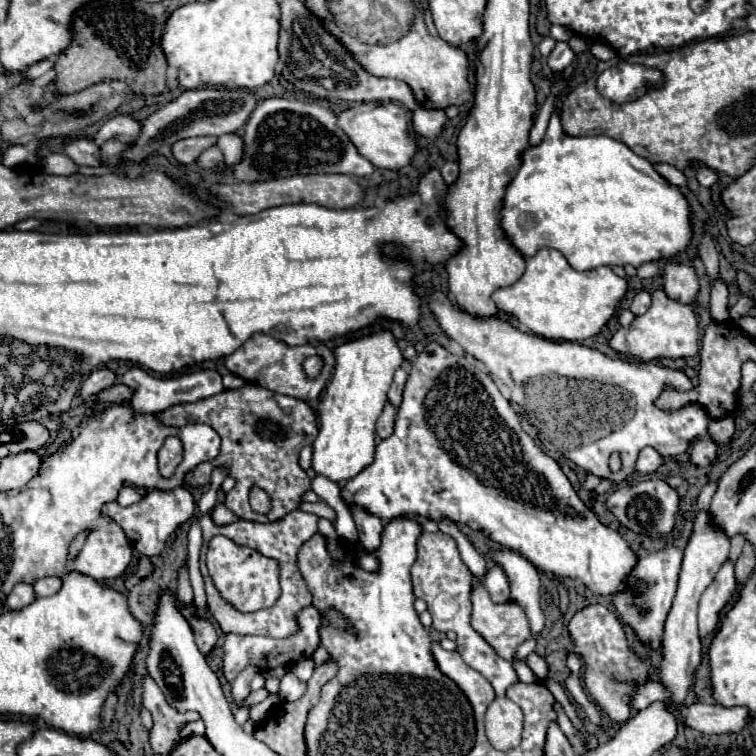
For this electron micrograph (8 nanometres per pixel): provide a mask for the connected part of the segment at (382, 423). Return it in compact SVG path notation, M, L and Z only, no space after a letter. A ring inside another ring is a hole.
M387 401L387 405L385 405L383 413L381 413L381 415L379 415L379 419L377 419L377 435L379 435L381 439L385 439L385 437L389 437L389 435L393 433L395 413L397 413L397 409Z

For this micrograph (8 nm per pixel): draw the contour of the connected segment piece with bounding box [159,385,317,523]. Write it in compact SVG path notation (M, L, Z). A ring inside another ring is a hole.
M245 385L241 389L223 391L209 399L195 403L173 405L167 411L159 413L163 425L183 427L187 423L207 423L221 435L221 453L213 463L203 463L187 473L185 485L205 485L211 477L213 467L227 467L229 475L237 485L225 495L225 505L239 519L271 523L283 519L287 513L295 511L303 503L303 493L311 489L311 479L299 467L299 451L305 445L311 445L317 437L317 417L313 409L295 397L273 393L259 385ZM257 485L269 493L273 507L267 515L259 515L249 507L247 493Z

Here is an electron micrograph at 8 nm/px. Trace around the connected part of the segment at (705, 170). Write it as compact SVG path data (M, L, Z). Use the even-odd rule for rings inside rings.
M702 167L697 170L695 173L695 177L697 177L697 181L703 185L703 187L711 187L713 183L717 183L717 173L713 171L713 169L709 169L709 167Z

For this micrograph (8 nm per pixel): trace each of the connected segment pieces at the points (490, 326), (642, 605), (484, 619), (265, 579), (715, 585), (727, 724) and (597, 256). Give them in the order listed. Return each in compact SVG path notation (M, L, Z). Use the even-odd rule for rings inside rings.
M439 291L431 293L429 309L435 313L441 329L453 341L457 341L467 355L481 361L489 375L499 377L509 387L511 403L523 409L527 421L537 429L537 437L543 443L543 447L547 451L561 451L569 461L573 461L587 473L593 473L597 477L611 477L615 483L621 483L635 469L635 457L643 447L651 445L663 457L677 457L687 451L691 441L703 439L703 435L707 435L709 417L701 405L689 405L675 413L663 413L653 405L663 387L671 387L677 391L689 391L693 387L689 377L681 370L643 361L633 363L621 357L611 359L601 351L583 347L577 342L549 341L537 335L527 335L517 327L509 325L501 317L489 317L489 319L473 317L461 311L459 307L451 305L451 301ZM613 453L621 455L621 471L617 473L609 471L609 457Z
M691 521L685 523L685 531L679 537L677 545L669 545L659 553L639 559L635 569L625 579L627 587L623 591L613 593L613 597L611 597L611 603L613 603L615 613L619 615L621 623L629 625L635 631L635 635L639 637L639 641L651 651L663 649L663 625L665 625L665 619L667 619L667 613L671 609L673 595L677 589L677 579L679 579L679 569L681 569L681 559L683 559L681 547L687 541L689 531L691 531Z
M483 585L473 587L471 601L473 629L495 649L499 657L511 661L517 645L531 635L523 609L511 601L495 605Z
M215 535L209 541L207 551L207 567L213 583L217 585L221 597L241 613L253 613L259 609L267 609L275 605L281 593L279 585L279 563L271 557L263 557L261 553L255 553L255 549L239 545L235 541L229 541L223 535Z
M727 559L721 565L719 573L715 575L715 581L703 591L701 601L699 601L699 633L701 633L701 637L709 635L715 629L715 625L719 621L719 613L731 601L731 595L735 589L737 589L735 563Z
M691 703L679 709L679 723L703 733L735 733L741 731L749 721L747 709L743 707L725 709L721 705Z
M565 93L561 94L561 97L557 99L554 103L554 111L553 115L551 115L549 120L549 129L547 129L547 133L545 133L545 137L541 139L541 143L539 145L535 145L535 147L527 147L523 153L521 153L521 167L519 167L519 171L517 171L517 175L513 177L513 181L507 185L507 189L505 189L505 197L503 197L503 207L501 207L501 227L503 227L503 231L505 231L505 237L507 237L507 241L511 241L509 237L515 237L515 249L523 255L523 257L533 257L541 247L551 247L551 249L557 249L557 251L561 251L565 257L567 257L567 261L569 261L569 265L575 269L575 271L587 271L587 269L595 269L595 267L601 267L601 265L609 265L609 267L613 267L613 265L627 265L627 263L631 263L633 267L639 267L641 263L647 263L647 261L657 261L659 257L663 259L667 259L667 257L673 257L673 255L677 255L677 253L681 253L681 251L685 251L687 249L687 245L689 245L689 239L691 239L691 225L689 225L689 203L687 203L687 199L681 195L681 191L675 187L675 185L671 185L669 181L665 181L655 169L653 169L653 165L647 161L647 159L643 159L643 157L639 157L639 155L635 155L625 143L621 143L621 141L615 141L615 139L611 139L611 137L605 137L605 135L595 135L595 137L573 137L573 135L567 135L563 129L561 129L561 121L558 114L558 104L560 99L564 96Z

